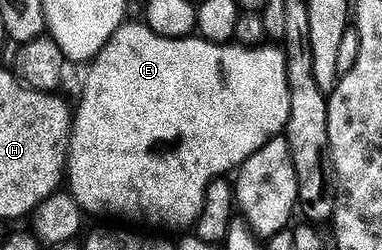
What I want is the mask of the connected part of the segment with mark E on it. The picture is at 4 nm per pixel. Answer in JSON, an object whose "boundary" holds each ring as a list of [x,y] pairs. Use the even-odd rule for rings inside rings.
{"boundary":[[[123,23],[116,31],[116,35],[112,35],[112,39],[108,39],[108,43],[103,49],[98,52],[98,56],[93,61],[89,62],[88,69],[90,74],[86,77],[86,90],[82,93],[82,102],[76,105],[76,112],[74,115],[74,133],[70,137],[70,159],[68,162],[68,192],[75,197],[76,203],[82,209],[83,214],[90,215],[95,213],[96,216],[102,217],[107,213],[110,217],[126,217],[130,216],[134,221],[151,221],[154,225],[163,225],[166,229],[186,229],[182,231],[190,231],[197,226],[202,219],[202,212],[206,206],[206,199],[211,192],[210,184],[213,183],[217,177],[222,177],[225,173],[233,174],[235,170],[243,165],[246,160],[252,155],[256,155],[256,151],[260,151],[260,147],[264,147],[273,141],[275,137],[279,136],[285,130],[288,119],[290,118],[290,88],[288,87],[288,71],[286,70],[286,54],[281,48],[278,49],[273,43],[267,43],[257,47],[249,45],[239,45],[231,43],[228,45],[217,45],[211,41],[204,41],[197,36],[181,37],[180,39],[164,39],[164,35],[156,35],[156,31],[152,31],[144,23],[138,25],[130,25],[131,23]]]}

